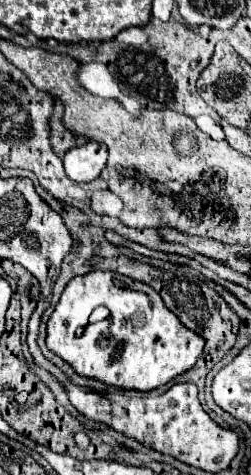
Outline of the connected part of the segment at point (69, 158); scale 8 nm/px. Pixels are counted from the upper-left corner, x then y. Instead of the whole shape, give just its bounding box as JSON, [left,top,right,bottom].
[63,141,107,183]

